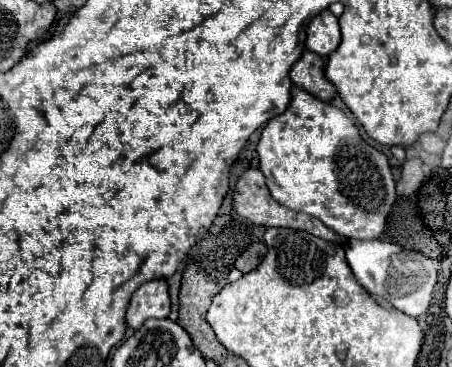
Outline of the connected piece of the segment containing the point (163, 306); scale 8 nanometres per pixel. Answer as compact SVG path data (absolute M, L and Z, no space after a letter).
M165 279L145 281L129 301L127 325L131 329L139 329L147 319L167 317L169 311L171 311L171 301L169 301Z

